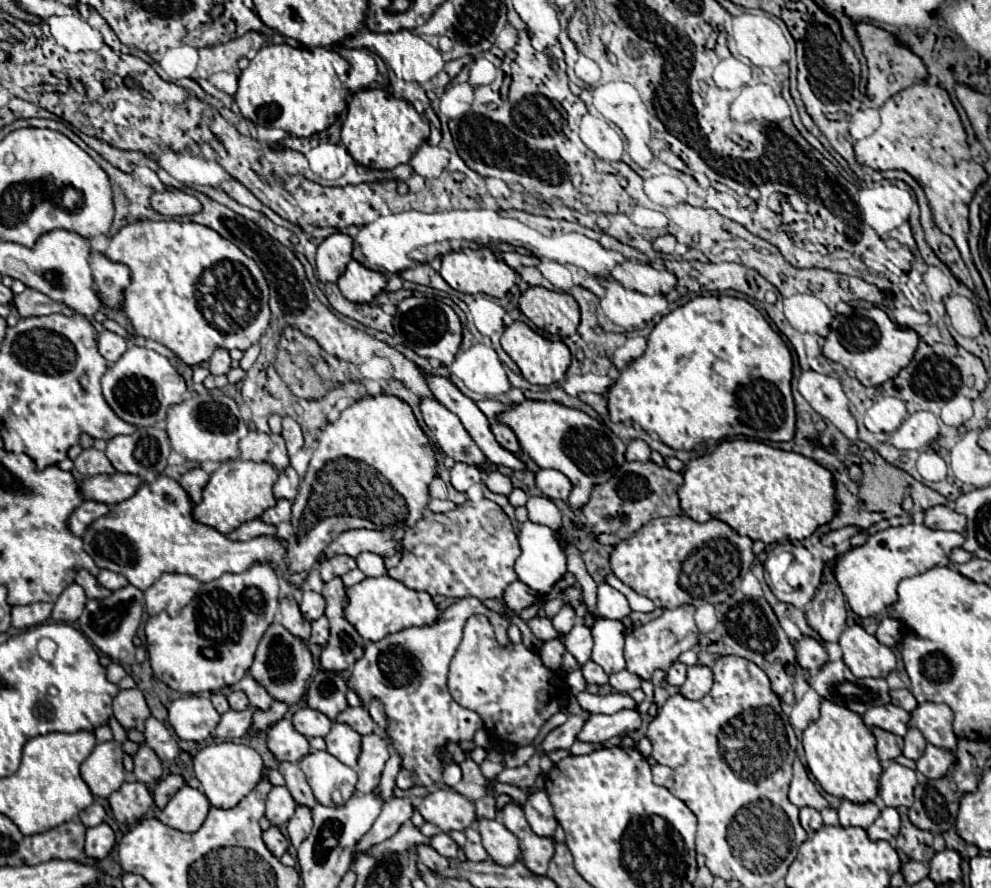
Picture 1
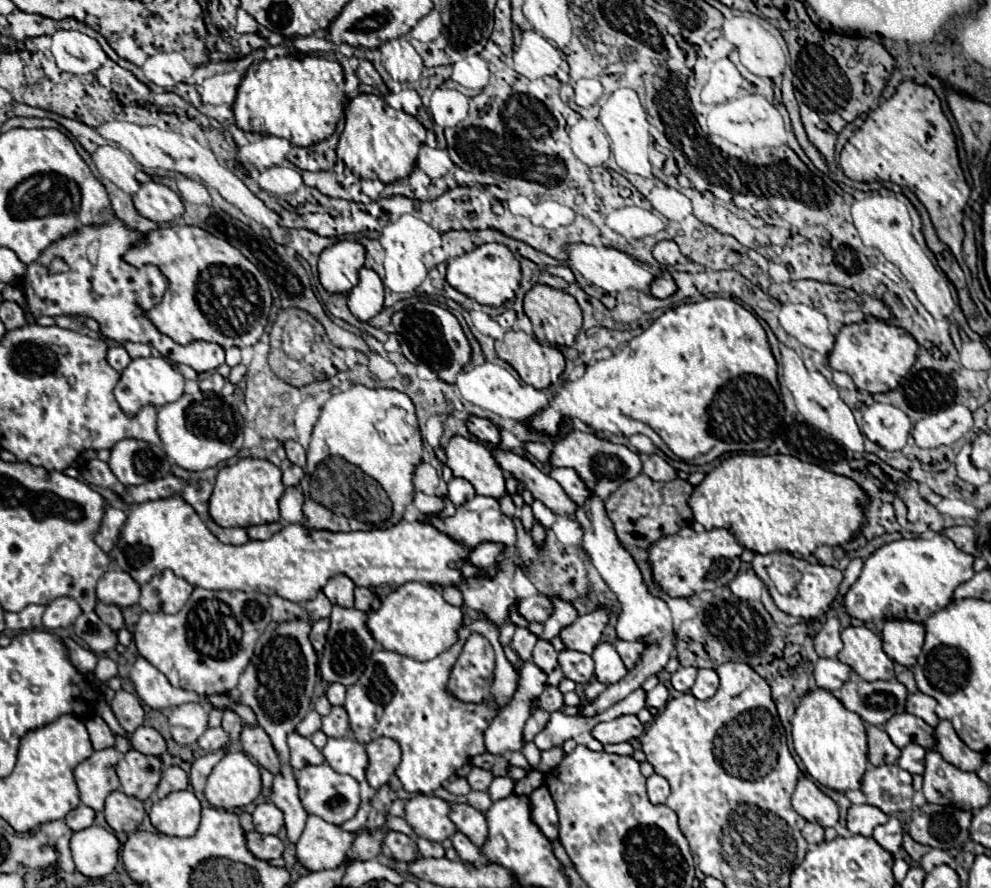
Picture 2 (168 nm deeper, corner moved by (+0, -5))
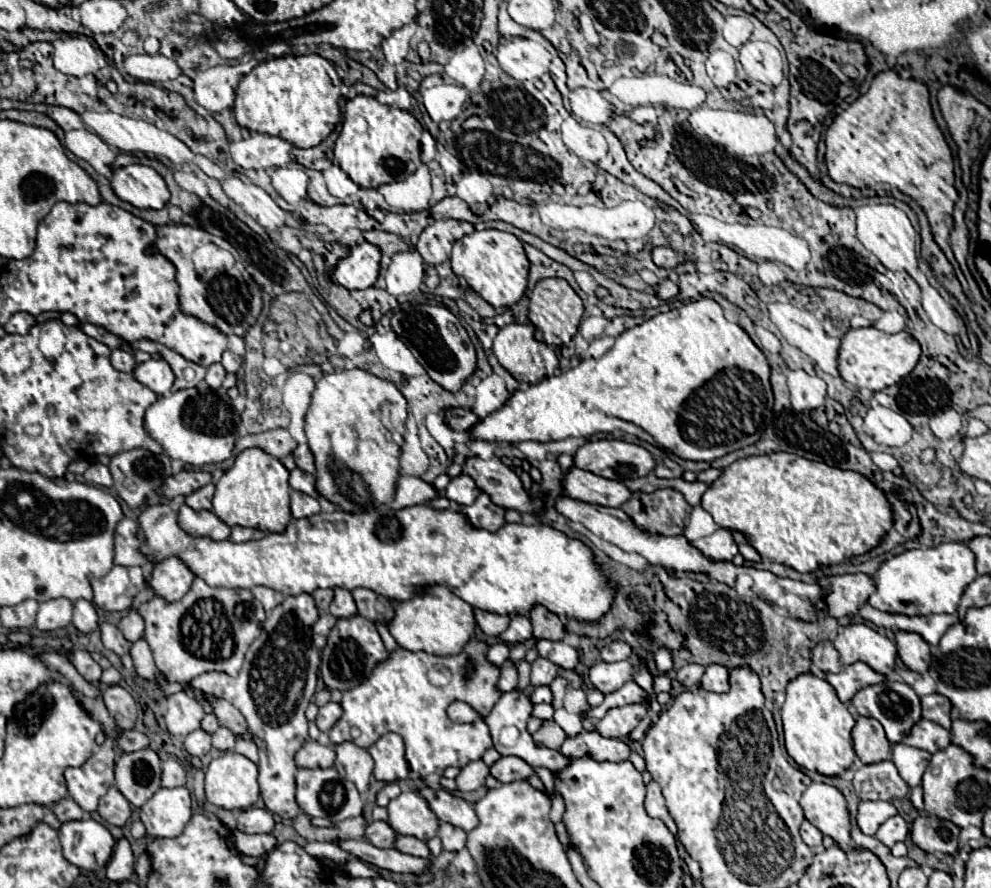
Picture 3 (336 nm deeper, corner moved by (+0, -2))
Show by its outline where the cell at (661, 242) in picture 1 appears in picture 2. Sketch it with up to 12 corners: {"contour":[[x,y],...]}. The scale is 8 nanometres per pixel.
{"contour":[[661,240],[653,256],[661,266],[675,266],[681,252],[673,240]]}

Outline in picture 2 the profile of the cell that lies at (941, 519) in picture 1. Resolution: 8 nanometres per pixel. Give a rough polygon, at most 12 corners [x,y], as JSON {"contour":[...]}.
{"contour":[[971,526],[943,528],[963,552],[975,554],[975,530]]}

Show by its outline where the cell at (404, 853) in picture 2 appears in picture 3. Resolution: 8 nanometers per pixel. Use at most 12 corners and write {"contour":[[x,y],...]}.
{"contour":[[385,821],[365,825],[367,841],[393,847],[397,833]]}

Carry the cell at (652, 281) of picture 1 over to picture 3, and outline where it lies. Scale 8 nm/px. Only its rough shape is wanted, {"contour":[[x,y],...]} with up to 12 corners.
{"contour":[[669,279],[657,287],[657,297],[674,299],[679,287]]}

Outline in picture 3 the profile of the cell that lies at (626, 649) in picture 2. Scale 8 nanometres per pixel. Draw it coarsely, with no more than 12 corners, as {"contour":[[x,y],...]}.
{"contour":[[613,641],[601,649],[601,661],[623,661],[631,649],[623,641]]}

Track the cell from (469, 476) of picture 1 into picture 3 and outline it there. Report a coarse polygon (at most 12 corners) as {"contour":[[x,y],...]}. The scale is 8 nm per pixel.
{"contour":[[469,475],[451,479],[447,499],[471,505],[481,489]]}

